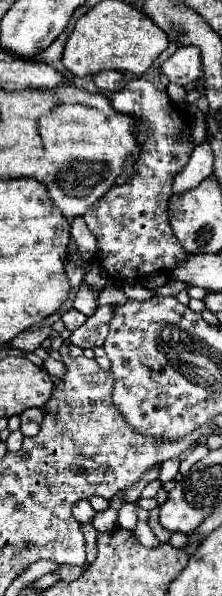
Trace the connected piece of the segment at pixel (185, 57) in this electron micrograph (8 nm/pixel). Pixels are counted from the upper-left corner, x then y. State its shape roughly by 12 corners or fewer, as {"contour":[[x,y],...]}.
{"contour":[[178,47],[162,71],[176,85],[202,75],[198,47]]}

